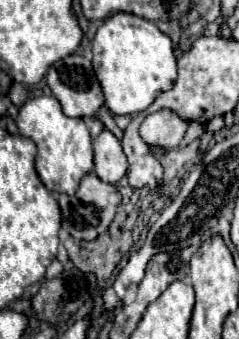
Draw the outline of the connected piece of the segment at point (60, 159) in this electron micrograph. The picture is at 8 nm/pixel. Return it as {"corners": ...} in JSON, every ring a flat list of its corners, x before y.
{"corners":[[34,97,20,107,16,117,16,125,22,137,28,137,36,143,36,171,44,183,44,187,52,193,74,195,80,179,94,169,92,155,92,137,82,119,72,119,62,113,62,107,56,97]]}

